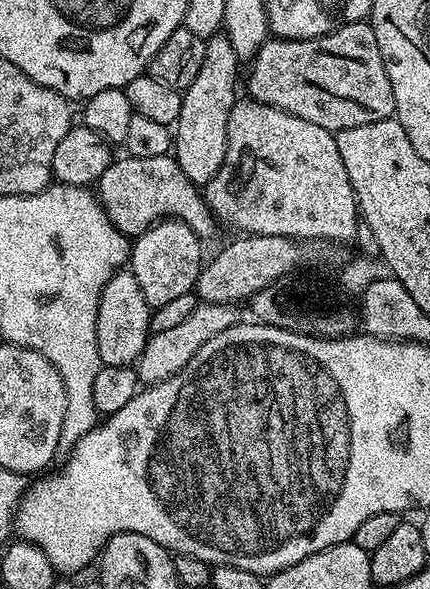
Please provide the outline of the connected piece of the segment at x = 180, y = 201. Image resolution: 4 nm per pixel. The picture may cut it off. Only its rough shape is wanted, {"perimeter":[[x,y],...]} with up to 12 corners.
{"perimeter":[[167,155],[111,160],[98,201],[127,239],[183,221],[220,229],[203,190]]}

